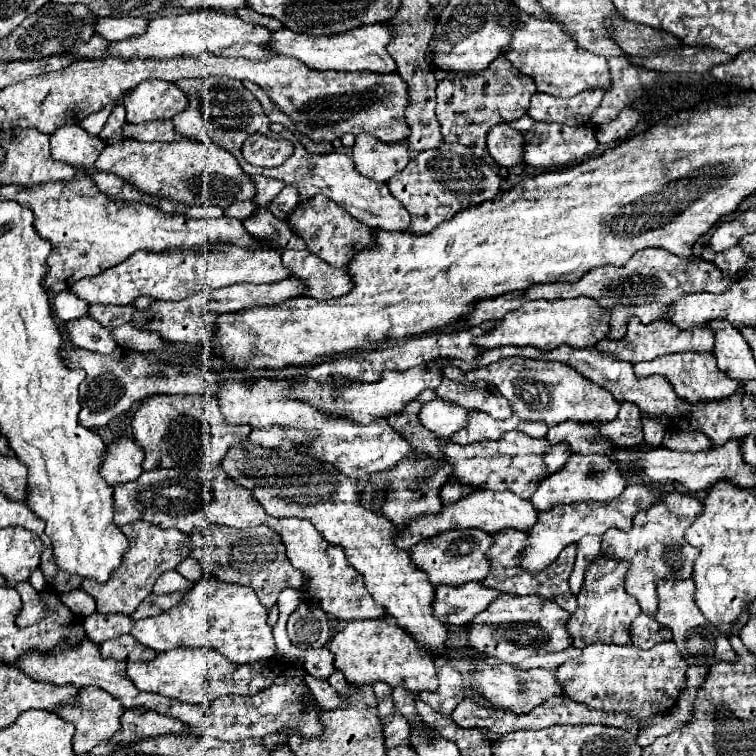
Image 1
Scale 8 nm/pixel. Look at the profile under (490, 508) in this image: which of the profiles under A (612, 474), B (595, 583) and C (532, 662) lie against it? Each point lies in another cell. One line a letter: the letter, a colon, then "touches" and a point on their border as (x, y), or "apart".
A: touches (533, 505)
B: apart
C: apart

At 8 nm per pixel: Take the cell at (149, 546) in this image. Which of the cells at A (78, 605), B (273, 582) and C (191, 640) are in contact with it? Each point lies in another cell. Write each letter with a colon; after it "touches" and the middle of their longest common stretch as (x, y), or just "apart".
A: touches (89, 595)
B: touches (189, 544)
C: touches (112, 612)

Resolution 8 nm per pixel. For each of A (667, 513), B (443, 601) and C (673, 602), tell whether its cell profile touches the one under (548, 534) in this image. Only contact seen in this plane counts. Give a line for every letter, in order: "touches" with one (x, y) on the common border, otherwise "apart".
A: touches (632, 518)
B: apart
C: apart

